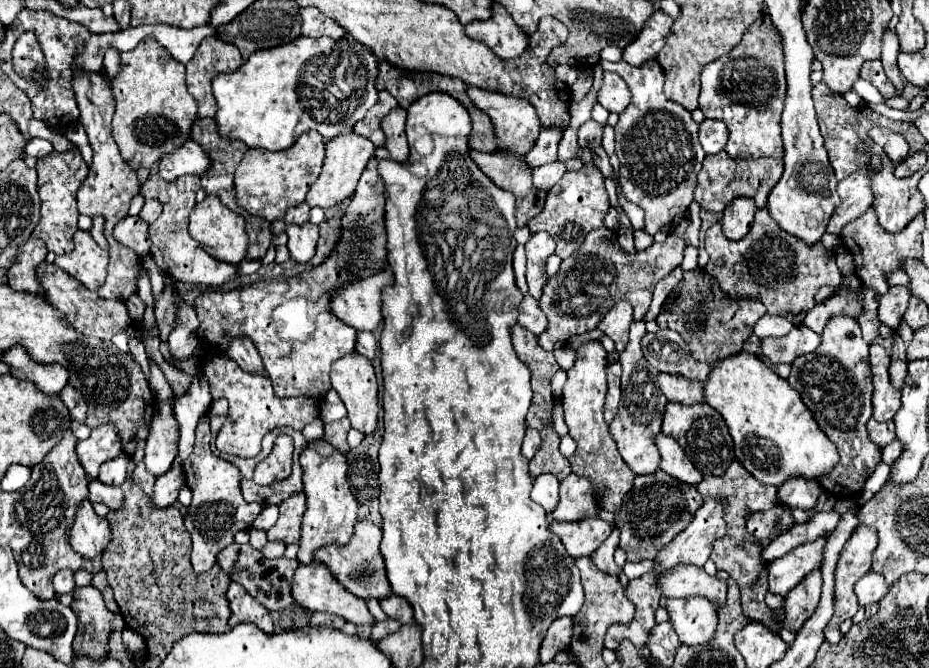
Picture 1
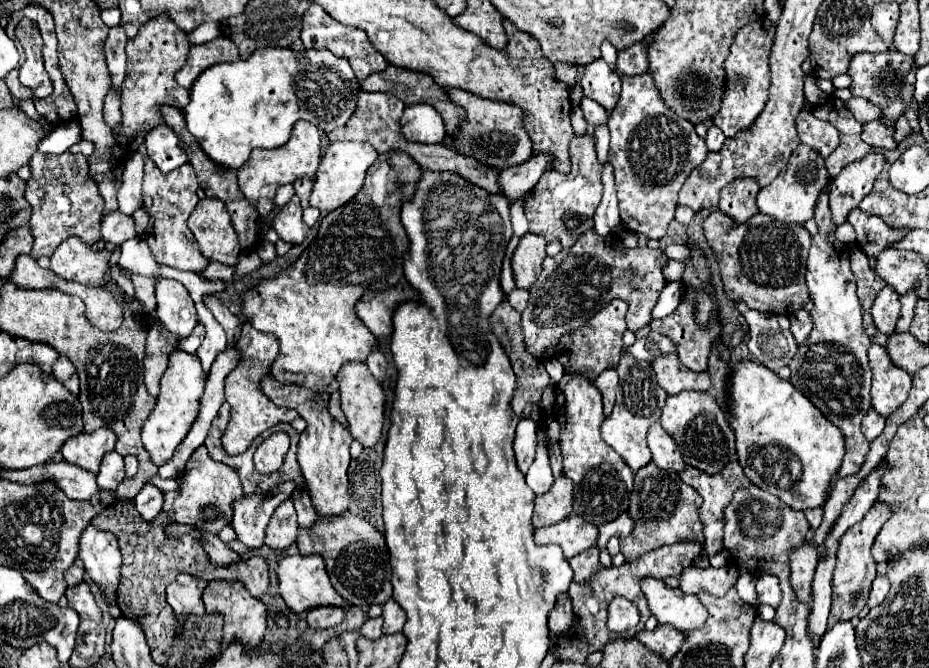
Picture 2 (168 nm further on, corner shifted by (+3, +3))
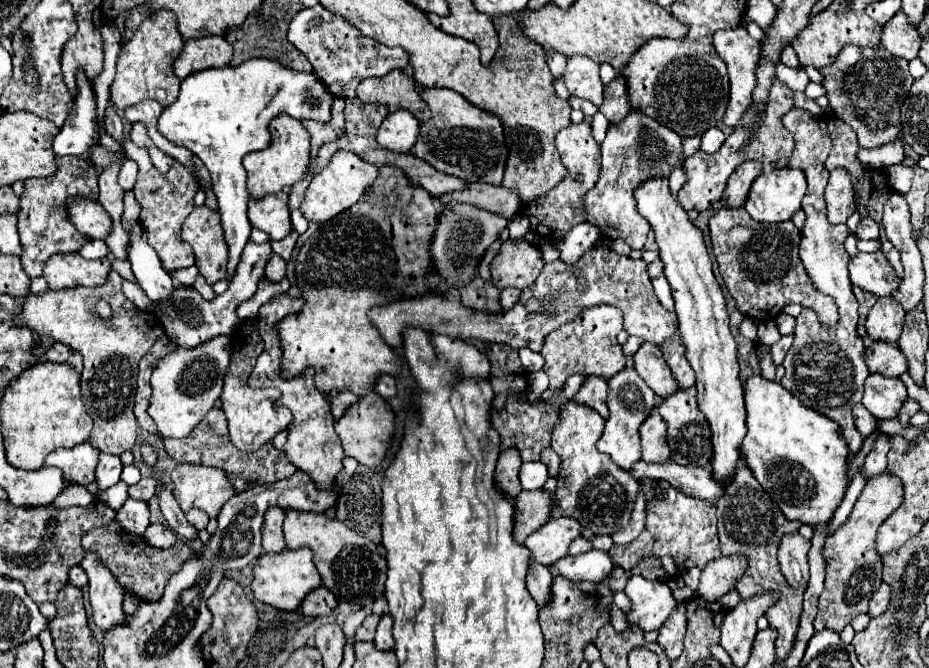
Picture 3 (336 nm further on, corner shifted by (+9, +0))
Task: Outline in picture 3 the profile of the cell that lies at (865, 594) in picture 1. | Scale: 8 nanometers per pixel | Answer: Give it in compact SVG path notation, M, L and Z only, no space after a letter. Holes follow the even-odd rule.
M883 583L879 587L879 591L873 595L871 603L869 603L869 617L879 617L887 611L889 607L889 601L891 601L891 587L887 583Z

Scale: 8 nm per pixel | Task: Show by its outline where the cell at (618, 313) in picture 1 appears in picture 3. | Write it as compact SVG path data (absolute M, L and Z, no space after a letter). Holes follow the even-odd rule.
M595 305L581 311L581 315L557 331L551 331L545 337L541 355L545 359L543 371L549 375L549 389L559 389L565 385L565 379L575 373L599 375L611 379L625 367L625 357L621 345L617 343L617 333L623 329L623 315L613 305Z

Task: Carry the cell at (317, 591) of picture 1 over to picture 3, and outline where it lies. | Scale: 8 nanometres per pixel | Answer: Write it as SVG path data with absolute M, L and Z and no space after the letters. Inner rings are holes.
M301 547L295 551L285 549L281 553L265 553L253 565L251 589L255 599L279 611L295 611L301 605L303 597L317 587L317 583L321 583L321 577L315 569L313 553L309 551L309 547Z

